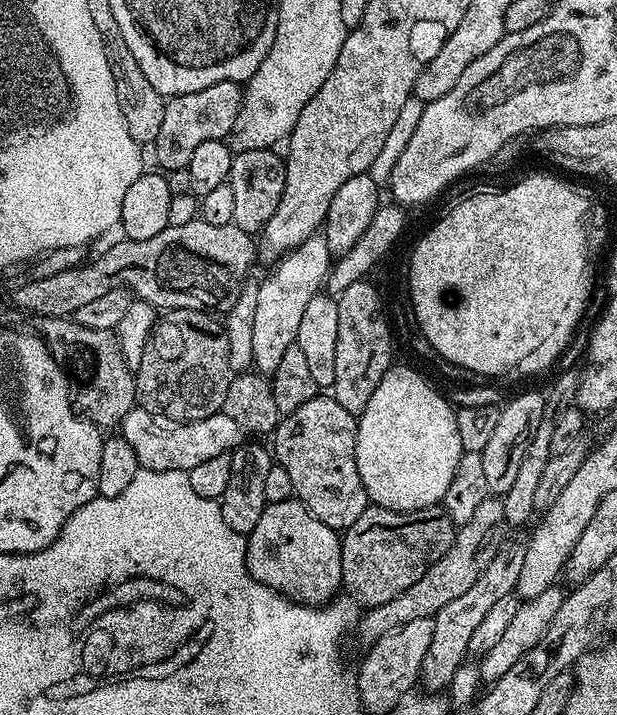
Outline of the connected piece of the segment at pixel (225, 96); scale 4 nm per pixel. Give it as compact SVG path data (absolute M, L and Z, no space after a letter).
M235 80L214 82L214 86L206 86L206 90L194 90L190 94L171 97L165 103L162 126L158 129L158 138L154 142L156 160L161 164L159 167L168 172L187 168L194 149L201 142L231 137L243 97L241 85Z

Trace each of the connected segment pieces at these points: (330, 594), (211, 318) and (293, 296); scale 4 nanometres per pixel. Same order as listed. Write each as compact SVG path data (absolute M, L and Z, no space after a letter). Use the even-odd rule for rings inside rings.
M295 498L265 504L258 526L247 533L244 561L253 578L267 588L276 589L298 604L323 606L337 595L344 583L341 539L337 529L314 518L312 511Z
M189 308L165 311L162 319L152 329L146 342L146 350L142 350L142 362L138 362L134 375L139 407L158 418L187 422L217 415L223 409L226 386L234 375L228 357L228 343L223 323L211 312L199 312Z
M317 234L302 242L294 251L285 252L275 261L273 268L276 269L265 280L259 281L258 310L254 314L254 334L250 337L254 345L252 362L255 371L270 374L278 370L282 354L286 354L286 350L295 345L298 325L306 305L310 303L310 298L321 291L333 263L333 252L328 249L323 235Z

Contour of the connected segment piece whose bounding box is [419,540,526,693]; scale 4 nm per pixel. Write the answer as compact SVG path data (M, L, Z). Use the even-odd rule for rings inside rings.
M512 540L495 549L492 561L482 570L478 582L466 590L466 594L454 598L454 602L446 602L442 610L434 617L434 635L430 638L430 646L426 650L426 658L422 658L422 670L419 683L429 692L439 693L447 689L454 678L460 664L465 663L469 655L470 638L474 638L474 630L482 623L482 618L490 611L490 606L498 602L498 598L513 595L518 582L518 574L522 574L522 561L526 558L526 550L521 541Z

